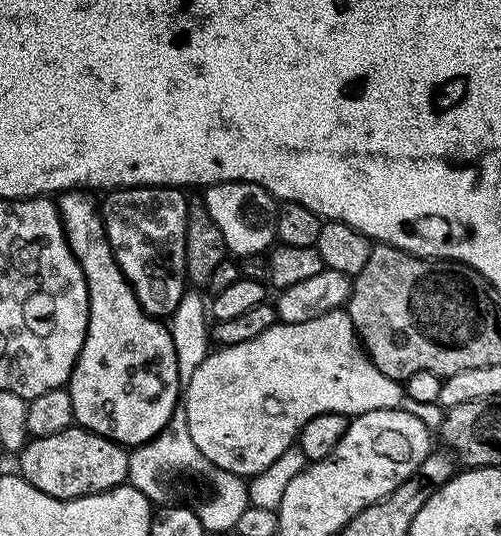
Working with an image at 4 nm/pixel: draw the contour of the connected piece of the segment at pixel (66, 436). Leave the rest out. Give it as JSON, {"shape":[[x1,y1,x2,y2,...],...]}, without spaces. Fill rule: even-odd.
{"shape":[[72,425,61,433,53,433,53,437,32,438,26,443,17,455,17,471,25,481,29,481,29,485,41,489,41,493,49,493,49,497,76,499,124,486,128,482,128,452,128,448,120,443]]}

